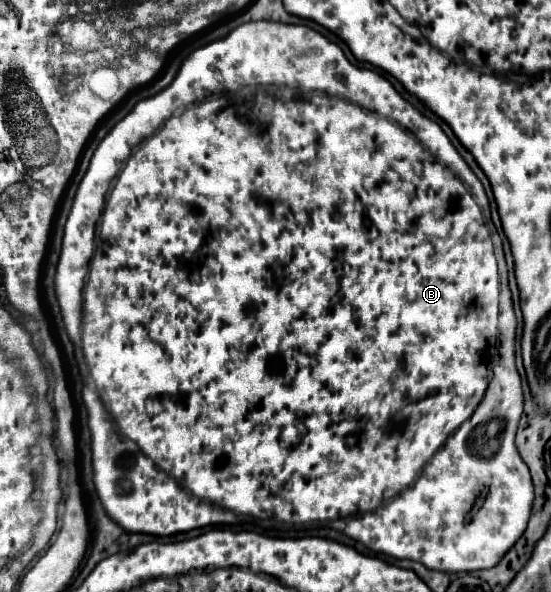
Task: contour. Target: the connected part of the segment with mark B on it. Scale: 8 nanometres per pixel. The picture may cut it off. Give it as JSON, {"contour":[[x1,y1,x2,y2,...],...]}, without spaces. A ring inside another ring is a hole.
{"contour":[[251,21,251,23,239,25,239,27,233,29,227,37,223,37,223,39,219,39,219,41,213,41,213,43,209,43,209,45,205,45,205,47,193,51,193,53,181,63,181,69,179,69,179,73,175,75,175,79,173,79,173,83,171,83,169,87,165,87,161,93,157,93,157,95,153,95,153,97,147,97,147,99,139,101,139,103,133,107,133,111,131,111,123,121,119,121,119,123,111,129,111,133,99,143,97,151,93,153,91,163,89,163,89,169,87,169,87,173,85,173,85,177,83,177,83,181,81,181,81,185,79,185,79,189,77,189,77,195,75,195,75,201,73,201,73,209,71,209,69,219,67,219,67,225,65,225,63,249,61,249,61,257,59,257,59,265,57,265,57,275,55,275,55,291,57,291,57,299,59,299,59,305,61,305,61,313,63,313,63,319,65,319,67,333,69,333,69,337,71,337,73,342,81,339,81,317,83,317,83,353,85,353,85,359,87,359,91,377,93,377,95,387,97,387,97,389,93,389,93,381,91,381,91,379,87,379,87,381,85,381,85,387,83,387,83,401,85,401,87,411,89,411,89,429,91,429,91,449,93,449,95,487,97,487,97,495,99,495,99,499,101,499,105,511,109,513,109,517,111,517,113,521,117,521,125,531,131,531,131,533,149,533,149,535,173,535,173,533,181,533,181,531,187,531,187,529,197,529,197,527,207,527,207,525,217,525,217,523,219,523,219,525,231,525,231,523,235,523,235,515,233,515,233,513,245,513,245,515,263,517,263,519,273,517,273,519,277,519,277,521,287,521,287,523,309,523,309,521,329,521,329,519,337,519,337,521,333,523,335,529,339,529,341,533,345,533,345,535,349,535,349,537,361,541,363,545,367,545,367,547,373,549,375,553,391,555,391,557,397,557,397,559,419,561,419,563,423,563,427,569,433,569,433,571,459,573,459,571,489,569,489,567,497,565,497,561,501,561,501,557,515,545,515,541,517,541,517,539,521,537,521,533,527,529,527,521,529,521,529,515,531,515,531,505,533,505,535,493,529,467,527,467,521,455,517,453,517,447,515,447,517,423,519,423,519,417,521,417,521,411,523,411,521,377,519,377,519,373,517,373,517,369,515,369,515,325,517,325,517,321,515,321,513,303,511,303,511,291,508,285,508,268,503,252,502,240,499,234,497,234,496,227,494,227,491,220,489,199,487,198,484,187,481,181,475,177,475,173,469,169,469,165,463,161,463,157,455,151,455,147,451,145,451,141,447,139,447,135,441,131,441,127,439,127,435,121,427,119,427,117,421,115,415,107,411,107,411,103,407,103,407,101,393,89,393,85,391,85,385,77,381,77,381,75,377,75,377,73,373,73,373,71,365,71,365,69,359,69,359,67,351,65,351,63,347,61,347,57,343,55,343,51,341,51,335,43,327,41,321,33,313,31,311,27,305,27,305,25,285,25,285,23,275,23,275,21],[275,85,289,85,289,87,295,87,295,89,301,89,301,87,303,87,303,91,313,91,313,93,299,93,299,91,295,91,295,89,289,89,289,87,275,87],[239,87,243,87,239,93,223,93,223,95,219,97,219,105,225,107,225,109,215,117,215,121,199,119,199,117,195,115,193,109,185,109,185,111,181,113,181,117,173,115,173,111,179,109,179,107,185,107,185,105,191,105,191,103,195,103,195,101,201,101,201,99,205,99,205,97,209,97,209,95,213,95,213,93,219,93,219,91,235,91,235,89,239,89],[309,147,315,147,315,155,313,155,315,161,313,161,313,159,307,159,307,155,305,155],[115,177,117,177,117,185,115,185,115,189,109,193,107,207,105,207,105,195,107,195,109,185,111,185,111,181,113,181],[235,203,245,203,247,209,249,209,249,215,245,215,245,217,241,219,241,221,247,225,247,229,243,229,243,233,239,235,239,237,243,237,243,241,239,241,239,239,233,237,233,239,227,243,227,241,225,241,225,235,227,235,227,229,229,229,227,225,229,225,231,207,233,207],[101,213,103,213,101,239,107,243,107,247,97,249,97,253,95,253,95,257,93,257,93,239,95,239,95,227,97,227,95,223,99,221],[211,227,217,227,217,229,219,229,219,245,217,245,217,249,215,249,215,243,209,247,209,231,211,231],[191,259,197,259,197,261,201,263,201,267,199,267,199,271,197,271,195,277,187,279,187,277,183,277,181,271,185,269,185,265,189,265],[105,407,111,411,113,421,117,423,119,431,121,431,125,437,121,437,121,433,117,433,117,427,113,425,109,413,105,413],[419,467,423,469,423,475,417,479,417,483,415,483,413,487,409,487,409,485,413,483,413,479,417,477],[485,487,489,487,489,495,487,495,483,507,477,511,477,515,475,515,473,519,469,518,469,523,466,523,465,517,467,517,467,513,473,509,473,505,475,505,479,493,481,493]]}

